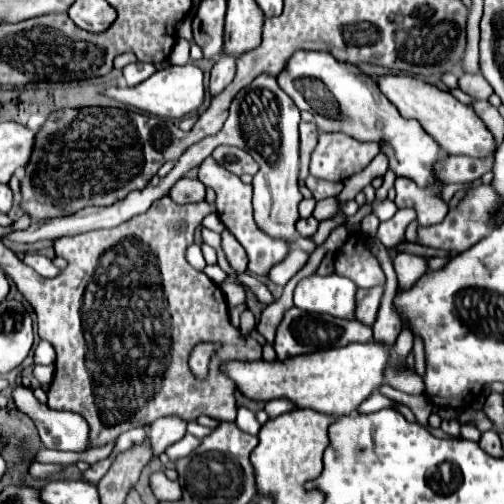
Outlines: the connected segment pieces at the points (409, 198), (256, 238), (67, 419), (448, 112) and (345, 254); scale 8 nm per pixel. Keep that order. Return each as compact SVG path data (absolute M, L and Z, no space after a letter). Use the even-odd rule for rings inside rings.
M397 178L395 180L395 204L397 208L415 208L417 210L417 224L419 226L431 226L431 224L439 224L449 208L445 202L441 202L437 198L439 188L419 188L413 180L407 178Z
M209 156L207 160L203 160L203 164L199 166L199 180L207 186L213 188L217 194L217 214L221 218L221 222L227 226L227 230L237 238L237 242L245 248L247 256L249 256L249 272L259 274L259 276L269 276L269 270L279 264L291 250L291 244L287 240L275 240L269 238L257 224L253 218L253 204L251 204L251 184L243 184L239 180L239 176L231 174L229 170L225 170L223 166L219 166L213 156Z
M19 382L11 388L11 398L13 398L17 410L27 414L35 422L45 448L71 450L71 452L87 450L89 426L83 416L79 416L75 412L51 410L47 404L41 404L35 398L31 388L27 388Z
M383 76L377 80L381 92L397 106L403 118L415 118L423 124L423 128L437 140L441 150L451 156L471 156L471 158L489 158L495 156L499 144L487 132L487 126L479 116L475 116L475 110L467 104L461 104L451 92L439 90L433 84L427 84L413 76Z
M351 234L335 254L335 274L351 278L359 288L371 288L385 282L379 262L365 246L365 234Z

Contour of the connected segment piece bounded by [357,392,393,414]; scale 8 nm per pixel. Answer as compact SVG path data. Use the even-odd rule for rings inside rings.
M373 392L373 396L369 396L369 398L357 408L357 412L359 412L359 414L371 414L371 412L379 412L379 410L389 408L389 406L393 406L393 402L391 402L389 398L385 398L385 396L379 394L379 392Z

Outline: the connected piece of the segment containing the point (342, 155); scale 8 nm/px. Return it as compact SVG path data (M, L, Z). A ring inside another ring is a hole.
M321 134L311 156L309 172L315 178L343 182L361 172L379 154L379 144L363 144L345 134Z

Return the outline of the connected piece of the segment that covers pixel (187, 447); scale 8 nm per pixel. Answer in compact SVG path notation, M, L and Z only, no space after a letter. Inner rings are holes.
M185 434L183 440L179 440L179 442L175 442L173 446L169 446L169 448L165 450L165 454L169 456L171 462L175 462L175 460L179 460L179 458L183 458L183 456L189 456L199 444L201 444L199 438L191 436L191 434Z

